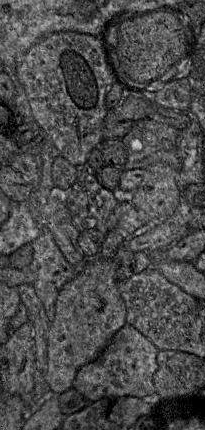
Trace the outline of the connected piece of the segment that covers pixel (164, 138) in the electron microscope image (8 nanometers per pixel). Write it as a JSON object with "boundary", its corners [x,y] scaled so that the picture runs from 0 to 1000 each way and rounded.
{"boundary":[[[688,277],[590,323],[615,342],[610,395],[712,393],[722,386],[795,379],[863,400],[888,393],[868,363],[878,302],[737,277]]]}

